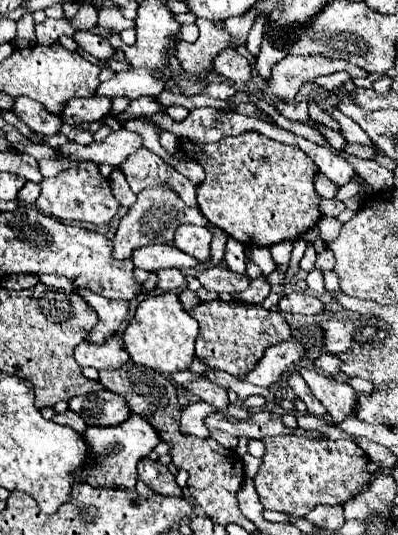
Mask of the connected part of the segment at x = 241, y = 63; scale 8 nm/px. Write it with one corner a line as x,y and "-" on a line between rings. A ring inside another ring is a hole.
223,49
215,57
215,71
223,75
231,85
245,85
253,77
249,61
233,49

